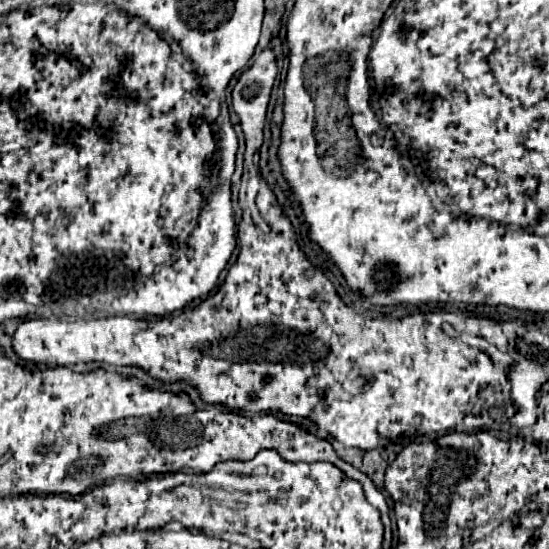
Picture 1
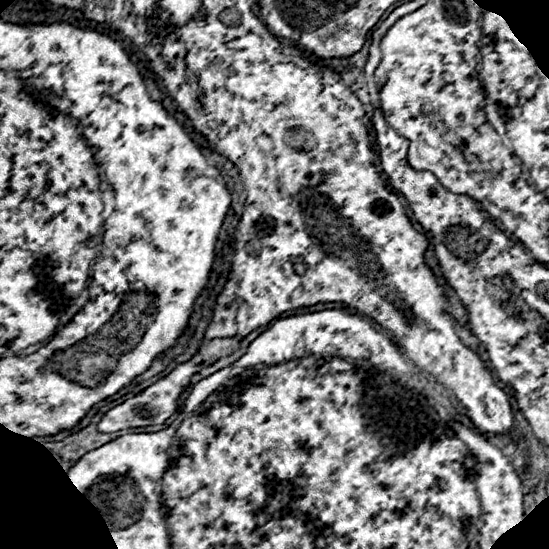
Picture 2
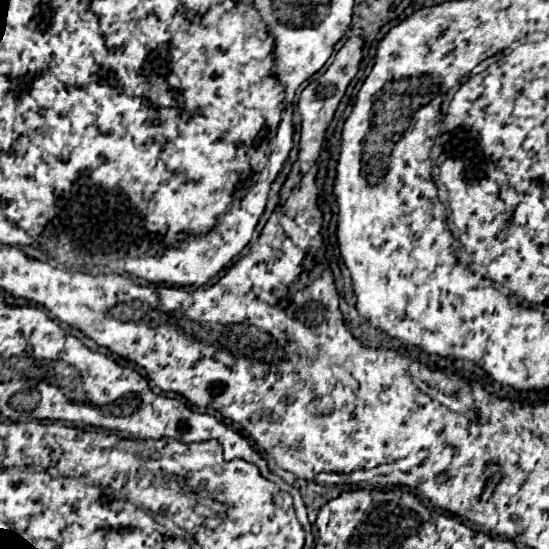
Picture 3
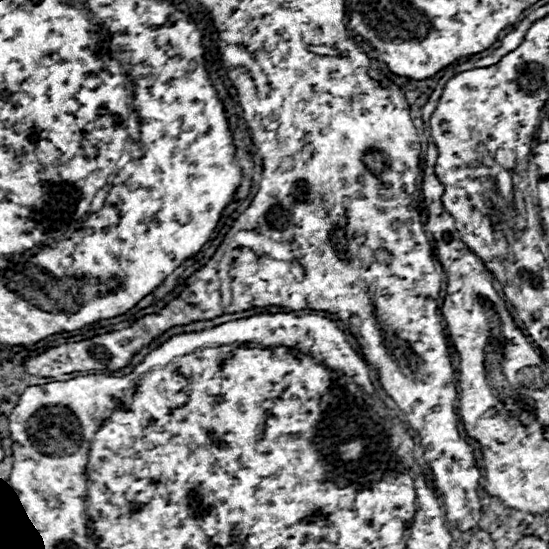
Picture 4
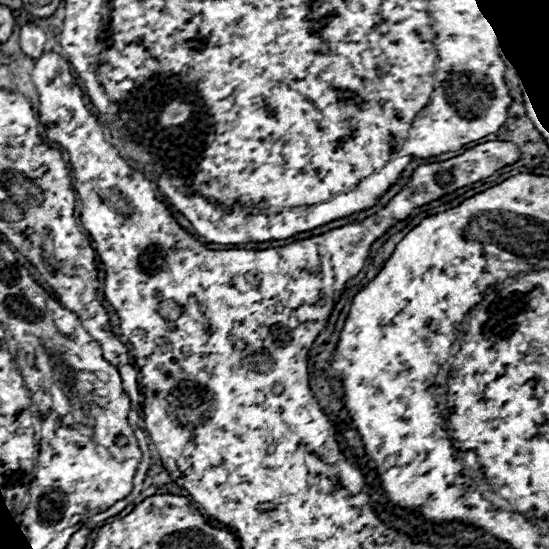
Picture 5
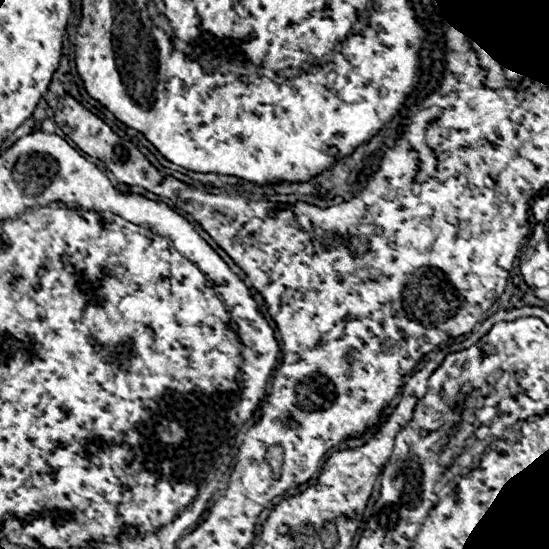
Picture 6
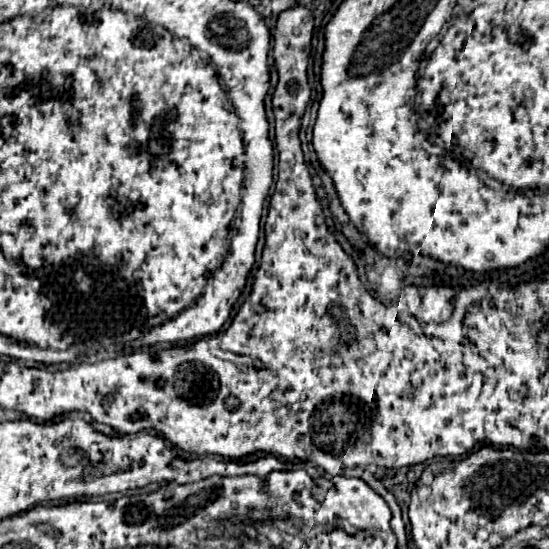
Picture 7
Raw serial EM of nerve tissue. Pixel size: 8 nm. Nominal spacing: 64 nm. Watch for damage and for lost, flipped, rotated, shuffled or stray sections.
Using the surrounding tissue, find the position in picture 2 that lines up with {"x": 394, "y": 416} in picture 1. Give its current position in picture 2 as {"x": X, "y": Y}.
{"x": 302, "y": 91}

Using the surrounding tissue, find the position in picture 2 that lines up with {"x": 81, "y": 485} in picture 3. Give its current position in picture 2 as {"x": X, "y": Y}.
{"x": 547, "y": 190}

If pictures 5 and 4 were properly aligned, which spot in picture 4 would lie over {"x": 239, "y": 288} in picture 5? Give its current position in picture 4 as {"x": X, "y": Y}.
{"x": 311, "y": 266}

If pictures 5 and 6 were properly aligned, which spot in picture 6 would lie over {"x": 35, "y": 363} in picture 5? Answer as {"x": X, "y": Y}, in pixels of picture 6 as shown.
{"x": 455, "y": 455}

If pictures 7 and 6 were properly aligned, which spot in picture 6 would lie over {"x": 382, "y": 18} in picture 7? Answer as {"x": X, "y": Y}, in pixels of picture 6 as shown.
{"x": 116, "y": 36}

